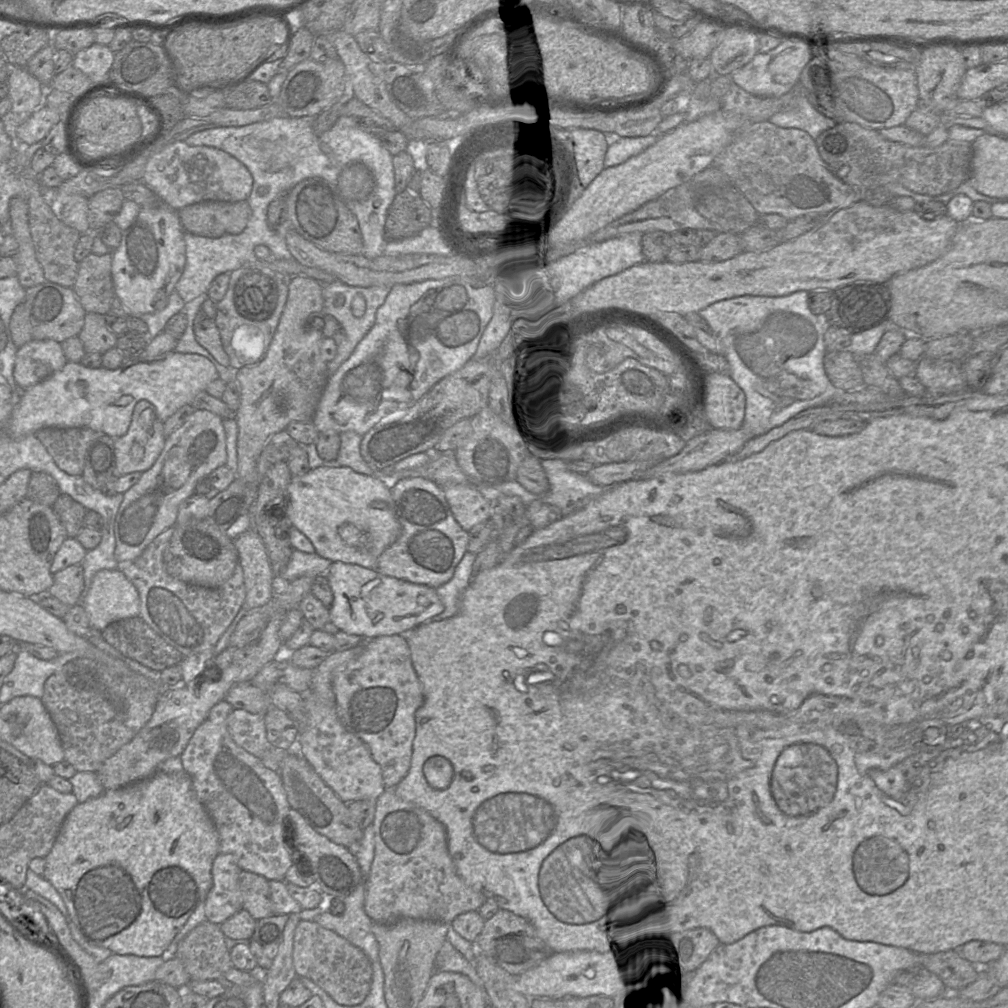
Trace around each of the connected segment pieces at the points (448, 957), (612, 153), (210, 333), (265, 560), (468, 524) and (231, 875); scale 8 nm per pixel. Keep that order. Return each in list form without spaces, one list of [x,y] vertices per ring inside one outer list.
[[[448,939],[445,940],[441,949],[436,955],[434,962],[435,971],[454,972],[467,976],[475,985],[484,989],[484,984],[477,974],[474,962],[466,960],[457,951]]]
[[[654,133],[642,137],[620,137],[615,139],[612,140],[612,143],[607,148],[603,162],[604,168],[619,165],[644,152],[658,141],[659,134]]]
[[[199,311],[194,319],[194,334],[197,342],[222,366],[230,367],[230,358],[223,348],[219,329],[214,319]]]
[[[249,529],[235,540],[242,566],[246,597],[243,607],[247,612],[267,604],[275,594],[274,572],[266,546],[255,529]]]
[[[469,483],[442,486],[449,507],[459,525],[469,532],[491,517],[490,502],[478,487]]]
[[[218,854],[212,865],[212,887],[204,903],[207,920],[220,925],[243,909],[239,887],[241,868],[232,854]]]

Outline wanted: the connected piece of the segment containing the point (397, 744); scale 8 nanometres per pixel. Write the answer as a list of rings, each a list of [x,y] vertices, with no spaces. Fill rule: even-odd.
[[[402,635],[378,636],[364,639],[362,652],[338,666],[332,675],[336,713],[343,726],[360,738],[380,765],[386,789],[394,789],[407,775],[416,734],[415,713],[424,702],[423,688],[413,667],[411,652]]]

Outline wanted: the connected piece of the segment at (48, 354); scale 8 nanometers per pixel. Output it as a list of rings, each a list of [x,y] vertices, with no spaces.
[[[32,339],[17,349],[13,372],[15,382],[22,393],[62,369],[66,363],[60,343]]]

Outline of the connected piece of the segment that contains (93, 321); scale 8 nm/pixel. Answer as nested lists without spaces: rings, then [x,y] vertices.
[[[86,313],[84,325],[77,336],[85,352],[97,352],[101,355],[117,345],[117,336],[109,331],[104,315]]]

